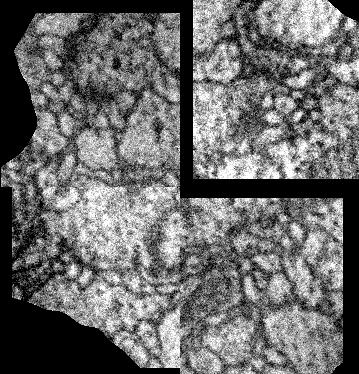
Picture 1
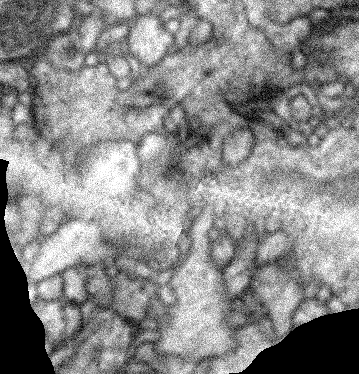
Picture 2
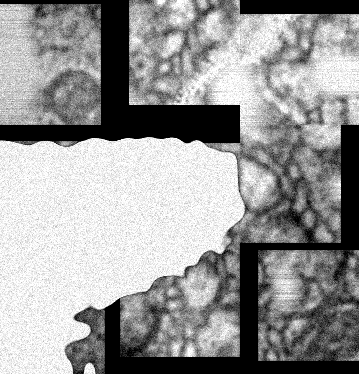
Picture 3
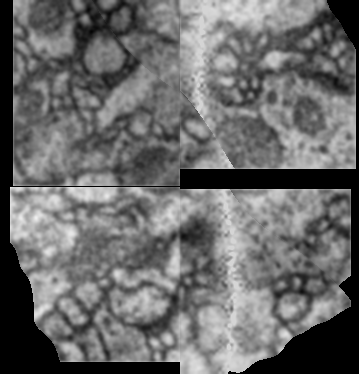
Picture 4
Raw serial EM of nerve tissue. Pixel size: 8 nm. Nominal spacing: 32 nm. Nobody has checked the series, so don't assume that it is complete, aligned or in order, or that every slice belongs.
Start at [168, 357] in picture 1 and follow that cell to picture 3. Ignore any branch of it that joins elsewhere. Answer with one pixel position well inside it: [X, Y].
[322, 130]

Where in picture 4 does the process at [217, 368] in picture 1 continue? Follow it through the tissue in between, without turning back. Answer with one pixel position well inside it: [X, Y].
[88, 295]

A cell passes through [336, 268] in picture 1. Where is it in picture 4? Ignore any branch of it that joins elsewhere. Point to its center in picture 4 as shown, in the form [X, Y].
[254, 304]

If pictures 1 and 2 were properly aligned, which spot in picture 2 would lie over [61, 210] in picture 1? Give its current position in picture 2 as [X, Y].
[58, 64]

